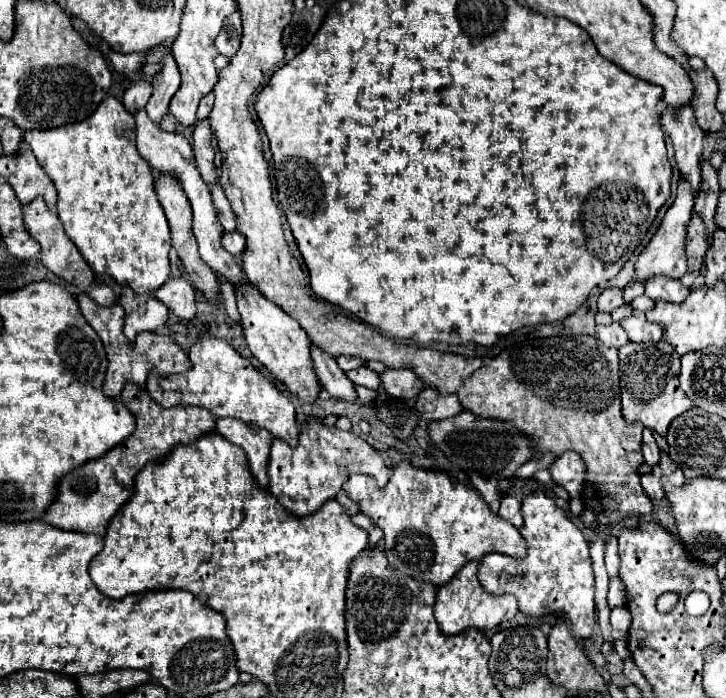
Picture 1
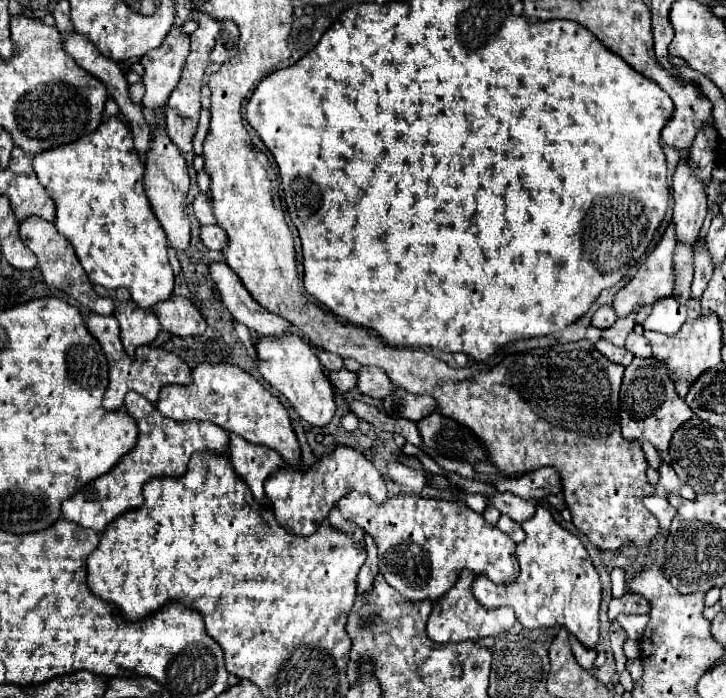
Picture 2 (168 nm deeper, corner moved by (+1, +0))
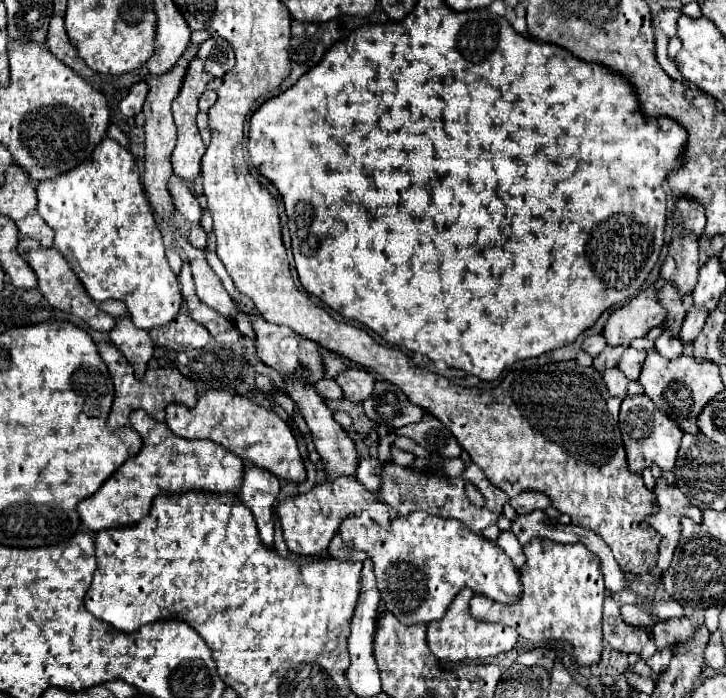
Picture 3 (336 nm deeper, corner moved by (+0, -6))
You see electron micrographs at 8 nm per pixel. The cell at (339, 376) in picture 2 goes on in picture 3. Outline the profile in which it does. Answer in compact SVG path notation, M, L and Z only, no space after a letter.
M324 377L320 383L316 383L316 389L326 399L342 399L342 387L336 383L336 379Z

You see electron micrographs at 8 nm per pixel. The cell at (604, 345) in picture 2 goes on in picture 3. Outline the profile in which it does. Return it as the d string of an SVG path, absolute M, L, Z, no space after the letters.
M618 367L606 369L602 377L604 377L604 383L608 385L610 395L618 395L618 397L624 399L626 395L636 395L636 393L642 393L642 391L644 391L638 381L628 379Z

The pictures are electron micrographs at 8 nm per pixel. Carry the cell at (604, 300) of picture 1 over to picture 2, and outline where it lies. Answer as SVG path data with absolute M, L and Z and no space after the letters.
M603 305L595 311L595 315L591 317L591 325L599 327L599 329L607 329L615 323L615 313L613 313L613 307L611 305Z

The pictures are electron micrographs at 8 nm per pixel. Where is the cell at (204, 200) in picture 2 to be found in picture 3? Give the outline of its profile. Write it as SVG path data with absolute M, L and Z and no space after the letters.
M174 177L174 179L170 179L170 183L168 183L168 189L170 189L170 193L172 193L172 197L174 197L174 205L176 205L176 211L178 213L182 213L182 217L184 219L188 219L188 221L192 221L192 223L198 223L200 221L200 203L198 203L198 199L192 195L192 191L188 189L188 185L180 179L180 177Z

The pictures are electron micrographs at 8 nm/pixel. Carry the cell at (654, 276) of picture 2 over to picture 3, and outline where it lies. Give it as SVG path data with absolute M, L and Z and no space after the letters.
M650 285L638 297L612 311L604 327L608 345L632 343L632 339L636 337L646 337L650 327L662 325L662 321L666 319L666 309L660 305L656 291L658 289Z

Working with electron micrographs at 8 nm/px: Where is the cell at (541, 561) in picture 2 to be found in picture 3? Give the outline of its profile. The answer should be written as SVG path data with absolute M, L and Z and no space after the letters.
M532 539L524 545L526 565L522 575L522 597L516 605L504 605L488 599L486 595L474 595L470 611L476 619L496 621L510 625L526 641L550 641L564 639L574 647L578 665L592 665L600 661L602 653L602 603L604 603L604 579L600 575L598 557L584 545L562 545L548 539Z

